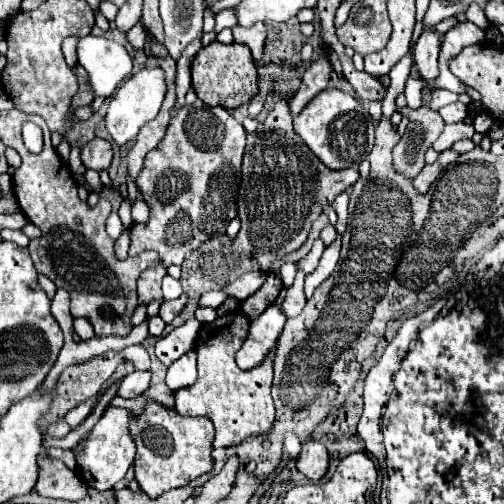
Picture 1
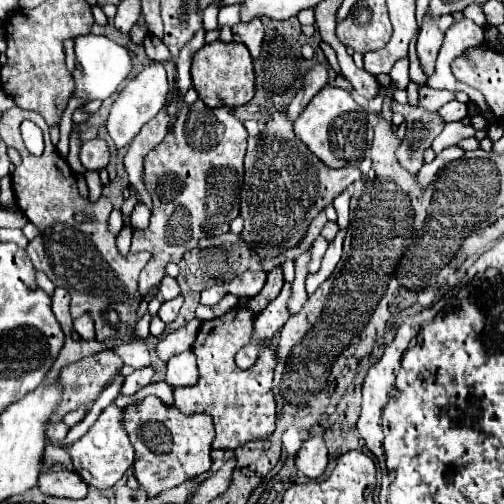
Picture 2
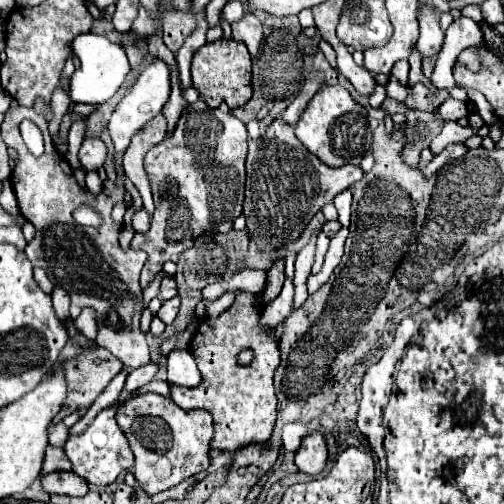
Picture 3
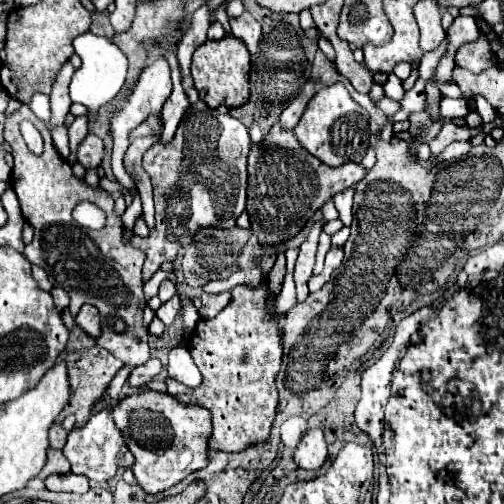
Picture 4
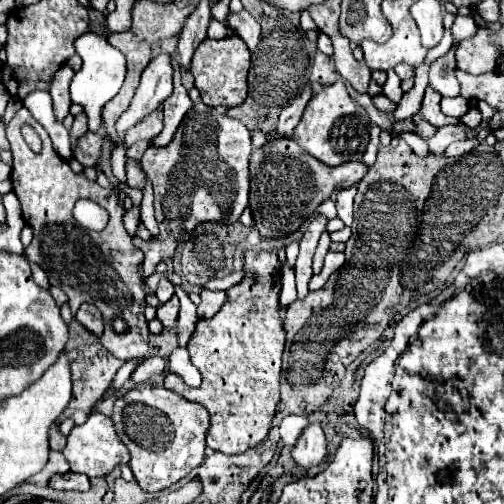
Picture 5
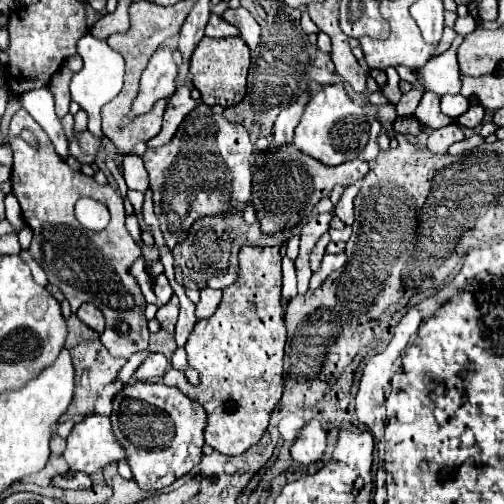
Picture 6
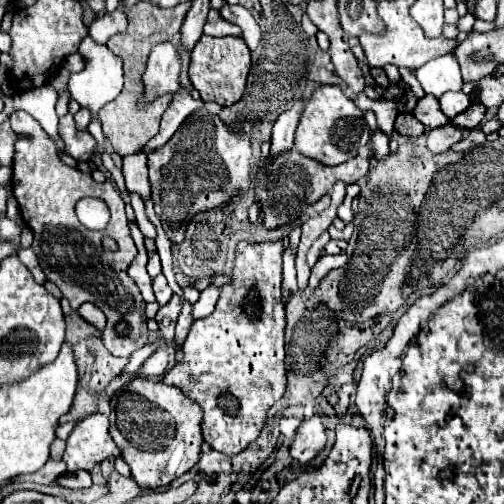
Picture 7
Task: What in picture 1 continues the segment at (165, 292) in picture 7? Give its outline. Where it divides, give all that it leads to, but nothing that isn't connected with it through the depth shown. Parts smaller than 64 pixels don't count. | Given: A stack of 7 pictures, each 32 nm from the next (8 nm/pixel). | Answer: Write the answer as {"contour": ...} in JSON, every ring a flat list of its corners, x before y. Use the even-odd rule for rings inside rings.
{"contour":[[164,276,164,280,162,280,162,300,174,300,180,294,182,294,180,282,174,280,172,276]]}

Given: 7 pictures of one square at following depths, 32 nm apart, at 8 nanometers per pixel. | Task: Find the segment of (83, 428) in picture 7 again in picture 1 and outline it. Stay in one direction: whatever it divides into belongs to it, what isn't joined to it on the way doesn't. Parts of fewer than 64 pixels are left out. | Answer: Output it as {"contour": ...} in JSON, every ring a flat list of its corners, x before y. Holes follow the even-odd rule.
{"contour":[[108,406,100,420,94,424,90,434,72,448,72,454,76,458,76,470,84,478,84,482,96,490,112,490,118,480,124,478,128,468,134,462,136,446,132,444,130,432,128,432,128,410]]}

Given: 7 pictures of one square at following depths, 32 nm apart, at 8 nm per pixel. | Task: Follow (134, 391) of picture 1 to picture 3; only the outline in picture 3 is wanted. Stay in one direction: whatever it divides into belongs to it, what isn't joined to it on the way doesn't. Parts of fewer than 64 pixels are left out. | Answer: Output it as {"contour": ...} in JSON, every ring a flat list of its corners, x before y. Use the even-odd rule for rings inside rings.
{"contour":[[148,362,146,366,132,370,126,378,126,390,134,392,134,390,142,388,144,384,148,384,156,376,156,372,158,372,158,362]]}

